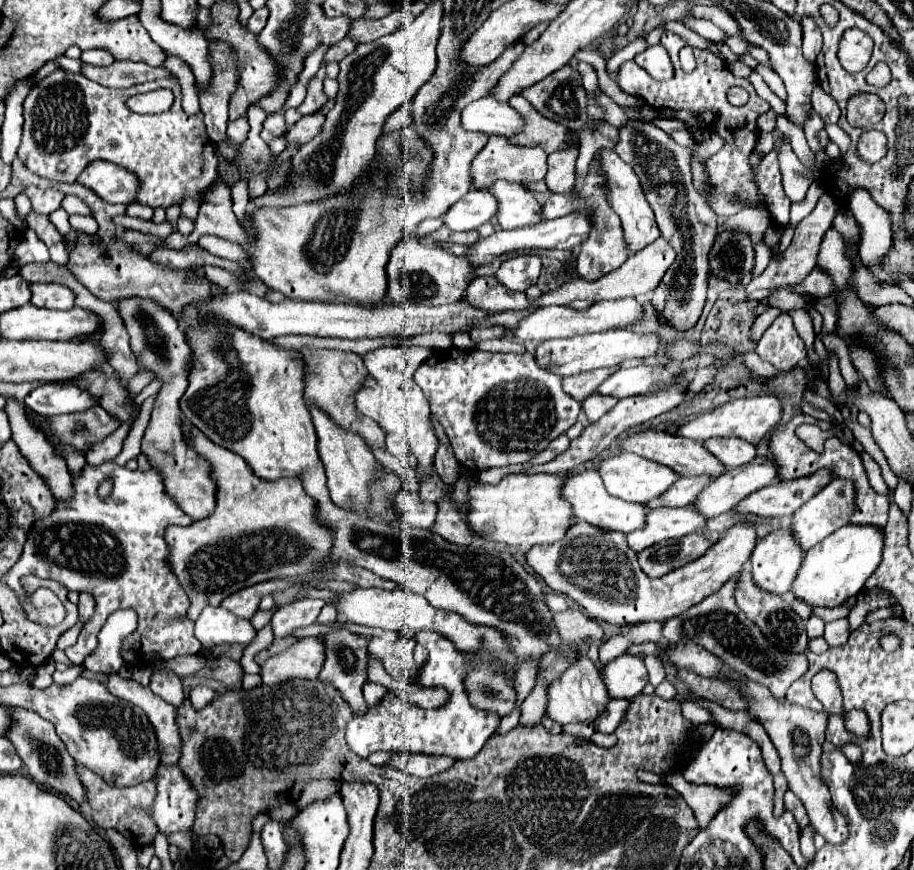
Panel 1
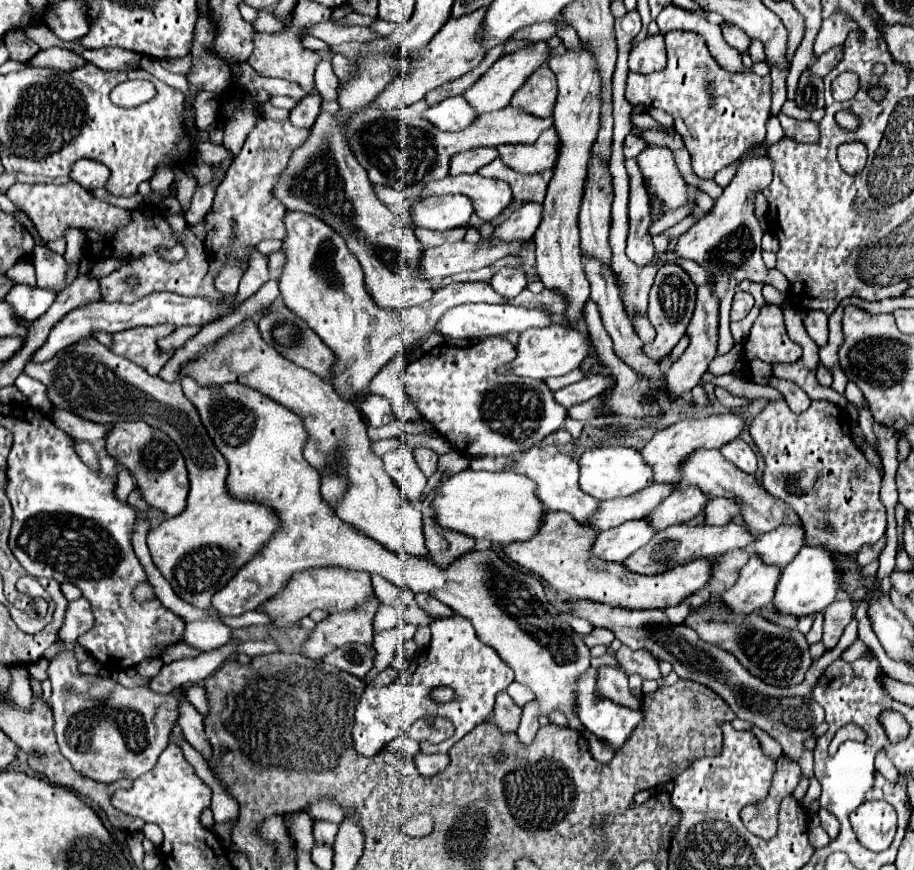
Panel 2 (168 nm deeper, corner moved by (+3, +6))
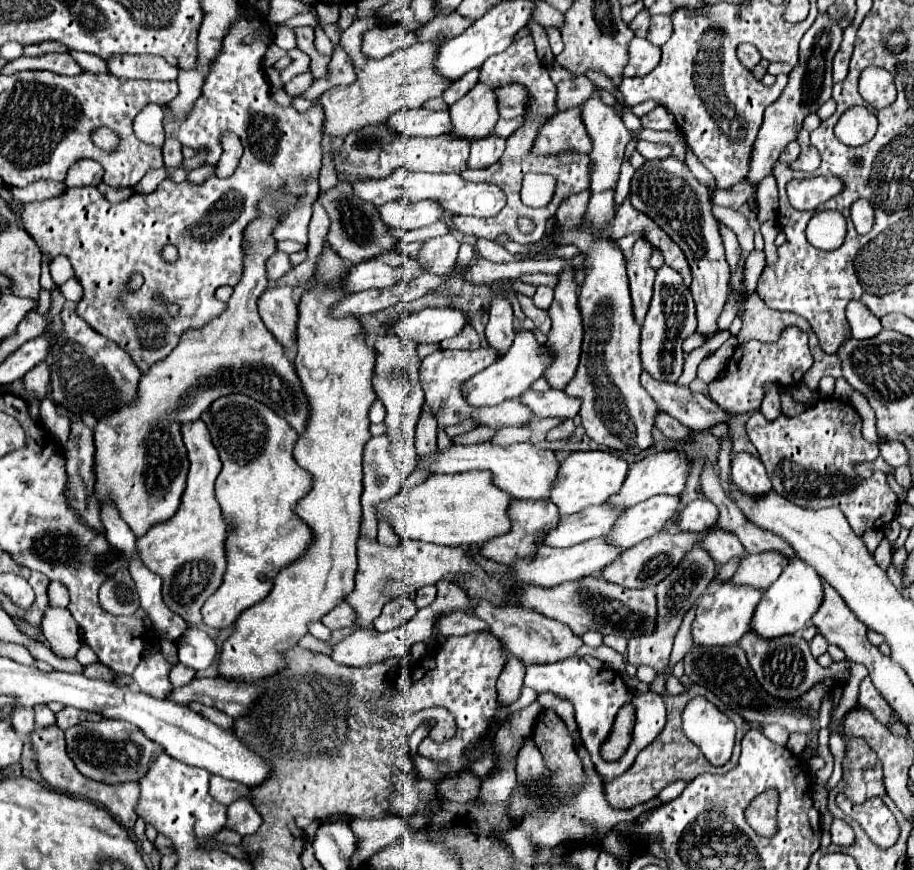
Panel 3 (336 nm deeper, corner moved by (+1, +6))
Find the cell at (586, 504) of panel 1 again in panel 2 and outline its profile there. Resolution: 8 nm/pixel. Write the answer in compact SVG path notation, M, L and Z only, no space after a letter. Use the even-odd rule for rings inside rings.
M536 446L536 448L530 448L528 452L520 452L520 454L512 456L510 470L534 480L536 482L536 498L550 510L568 512L578 522L584 522L596 510L598 502L578 488L578 476L580 476L578 462L572 456L560 452L556 446L544 446L544 448Z

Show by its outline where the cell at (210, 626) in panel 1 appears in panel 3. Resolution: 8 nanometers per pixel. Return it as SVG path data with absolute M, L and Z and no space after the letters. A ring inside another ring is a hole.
M196 626L186 628L178 640L180 662L196 670L206 670L216 660L216 652L218 650L212 636Z

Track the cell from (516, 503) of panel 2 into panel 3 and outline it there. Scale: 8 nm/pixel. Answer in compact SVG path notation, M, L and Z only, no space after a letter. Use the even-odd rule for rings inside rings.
M460 472L460 474L436 474L410 490L402 490L394 498L380 502L376 514L386 516L400 538L408 536L412 540L434 542L444 546L472 546L472 544L484 544L496 536L510 532L510 514L508 514L510 504L512 496L494 484L490 472Z

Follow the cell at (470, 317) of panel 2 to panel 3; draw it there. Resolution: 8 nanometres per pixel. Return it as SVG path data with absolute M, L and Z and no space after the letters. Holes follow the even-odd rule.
M424 308L394 324L392 332L418 344L438 344L458 336L470 324L470 316L458 308Z

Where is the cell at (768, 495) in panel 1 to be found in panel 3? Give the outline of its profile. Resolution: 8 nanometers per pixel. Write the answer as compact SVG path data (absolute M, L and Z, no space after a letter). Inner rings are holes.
M710 500L690 502L678 516L678 526L682 532L702 532L714 526L718 520L718 508Z

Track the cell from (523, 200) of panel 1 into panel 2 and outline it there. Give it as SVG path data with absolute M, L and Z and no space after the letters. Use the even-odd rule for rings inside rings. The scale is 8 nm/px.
M480 174L464 176L446 176L444 180L432 180L424 188L422 196L440 196L440 194L464 194L472 200L474 214L484 222L490 222L504 212L512 200L512 190L502 180L484 178Z

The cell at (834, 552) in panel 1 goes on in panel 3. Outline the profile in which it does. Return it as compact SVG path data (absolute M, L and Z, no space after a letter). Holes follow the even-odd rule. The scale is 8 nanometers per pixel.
M800 558L790 560L790 564L782 570L780 578L764 592L752 620L752 630L758 632L762 638L776 638L784 634L794 634L802 630L818 612L820 604L824 600L824 586L818 572L814 572L812 566L802 562Z

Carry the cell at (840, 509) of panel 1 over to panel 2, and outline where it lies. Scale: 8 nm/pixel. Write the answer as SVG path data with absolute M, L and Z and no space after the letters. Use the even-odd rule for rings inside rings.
M780 526L774 532L760 536L750 548L770 566L786 566L794 560L804 542L804 530L798 526Z

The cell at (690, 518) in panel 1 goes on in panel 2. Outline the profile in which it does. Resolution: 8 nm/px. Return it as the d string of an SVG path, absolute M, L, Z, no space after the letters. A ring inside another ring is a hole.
M630 520L608 532L600 532L592 546L592 554L600 560L622 562L632 552L642 548L656 532L644 520Z

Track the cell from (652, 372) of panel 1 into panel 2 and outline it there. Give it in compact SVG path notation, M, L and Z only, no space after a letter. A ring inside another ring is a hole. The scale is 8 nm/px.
M604 374L604 376L590 376L590 378L584 378L576 384L570 384L570 386L564 386L554 394L554 400L558 404L562 404L564 408L572 408L574 404L582 404L594 396L598 396L604 388L608 388L610 384L614 382L612 376Z

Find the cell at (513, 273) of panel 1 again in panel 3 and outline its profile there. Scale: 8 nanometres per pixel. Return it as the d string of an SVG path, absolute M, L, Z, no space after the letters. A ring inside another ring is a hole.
M492 296L490 300L490 322L486 326L486 338L492 348L498 350L498 354L506 354L506 348L510 348L514 340L514 328L512 328L512 304L508 296Z

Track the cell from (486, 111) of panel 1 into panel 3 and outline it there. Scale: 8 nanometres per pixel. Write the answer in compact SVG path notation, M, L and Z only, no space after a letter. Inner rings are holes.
M412 108L400 110L388 118L390 128L398 134L408 136L440 136L452 130L450 110L426 110L426 108Z

